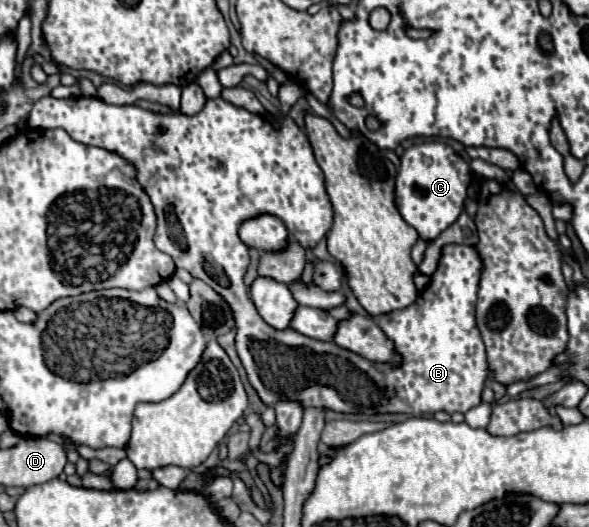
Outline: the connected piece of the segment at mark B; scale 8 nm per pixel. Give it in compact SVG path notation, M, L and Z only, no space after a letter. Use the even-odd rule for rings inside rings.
M44 97L32 107L28 125L32 129L60 127L80 143L116 151L138 169L138 181L150 195L158 217L158 227L154 235L156 247L168 253L174 259L176 267L186 269L192 273L192 277L198 277L204 283L208 283L230 305L234 313L238 357L248 373L250 385L256 389L264 405L272 405L276 401L296 401L302 407L320 407L338 413L364 415L426 415L436 411L446 411L452 415L456 411L466 413L468 409L480 405L480 395L488 377L488 361L474 317L478 281L484 269L476 247L444 245L440 251L438 267L432 273L428 287L420 291L418 299L406 309L392 311L380 317L380 325L386 337L394 343L394 351L400 355L398 367L390 363L370 363L368 359L338 347L334 341L314 341L312 337L306 337L294 329L278 331L266 325L266 321L262 321L262 317L258 315L244 283L244 273L250 259L248 247L238 237L238 225L244 219L256 217L260 213L272 213L286 223L288 233L304 247L314 247L332 227L332 203L324 187L324 173L314 159L308 137L290 117L284 117L284 127L278 131L266 117L254 115L242 107L234 107L222 97L208 99L204 109L194 117L182 113L158 115L136 105L110 105L98 97ZM156 131L168 131L168 141L154 145L152 137L156 135ZM314 385L324 385L326 397L302 397L302 391Z

